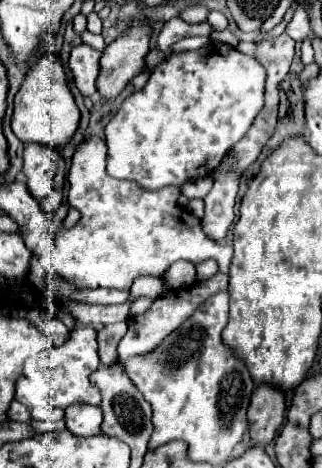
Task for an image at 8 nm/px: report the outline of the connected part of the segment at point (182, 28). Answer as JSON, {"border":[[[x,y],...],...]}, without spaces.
{"border":[[[181,17],[177,19],[171,19],[163,25],[161,33],[157,35],[157,41],[155,41],[155,51],[161,51],[161,53],[169,53],[171,47],[185,39],[185,37],[191,37],[191,35],[211,35],[213,27],[209,27],[209,23],[199,23],[199,25],[191,25],[187,21],[183,21]]]}

